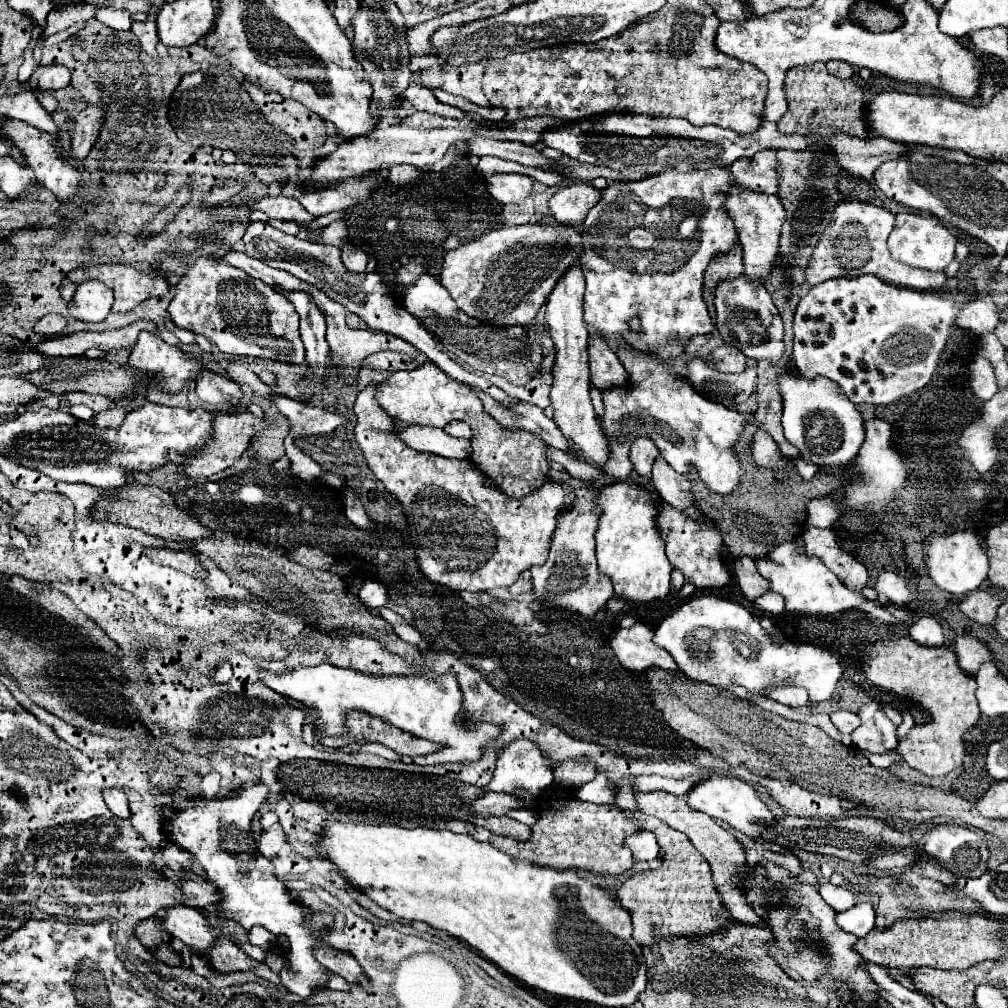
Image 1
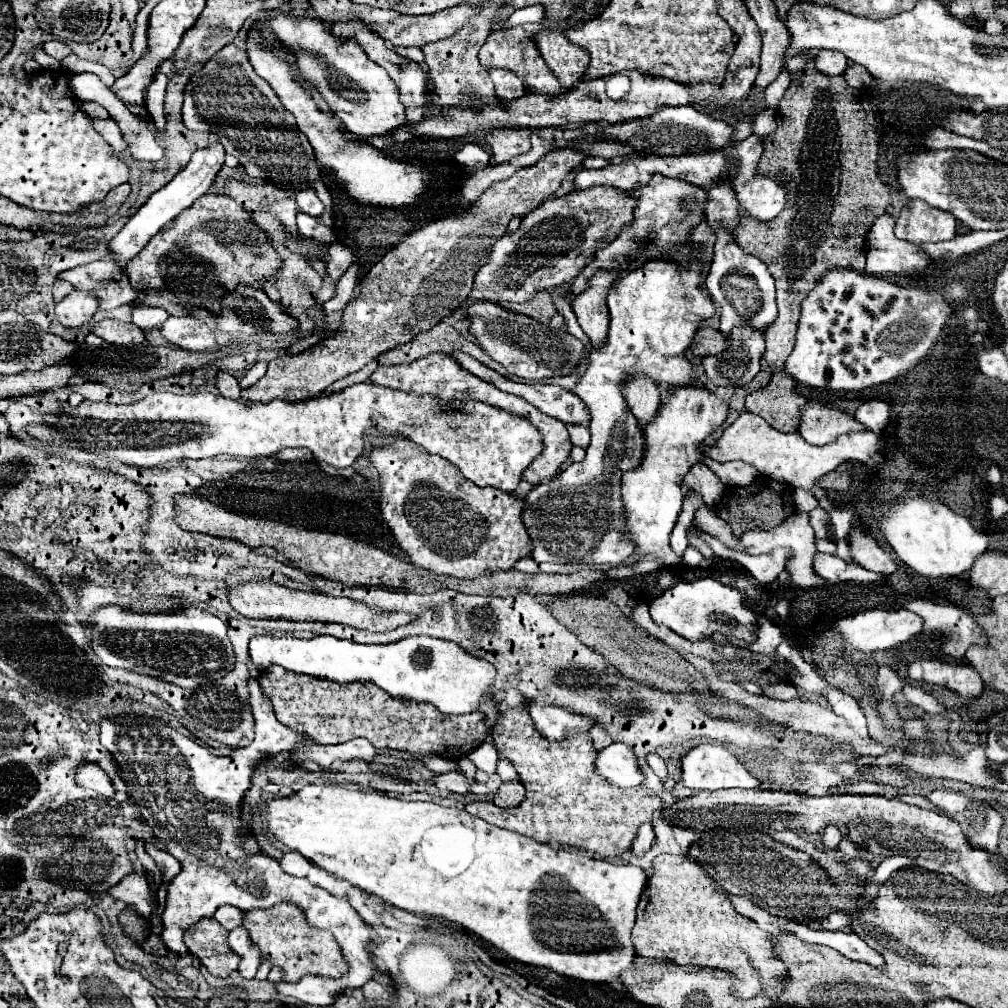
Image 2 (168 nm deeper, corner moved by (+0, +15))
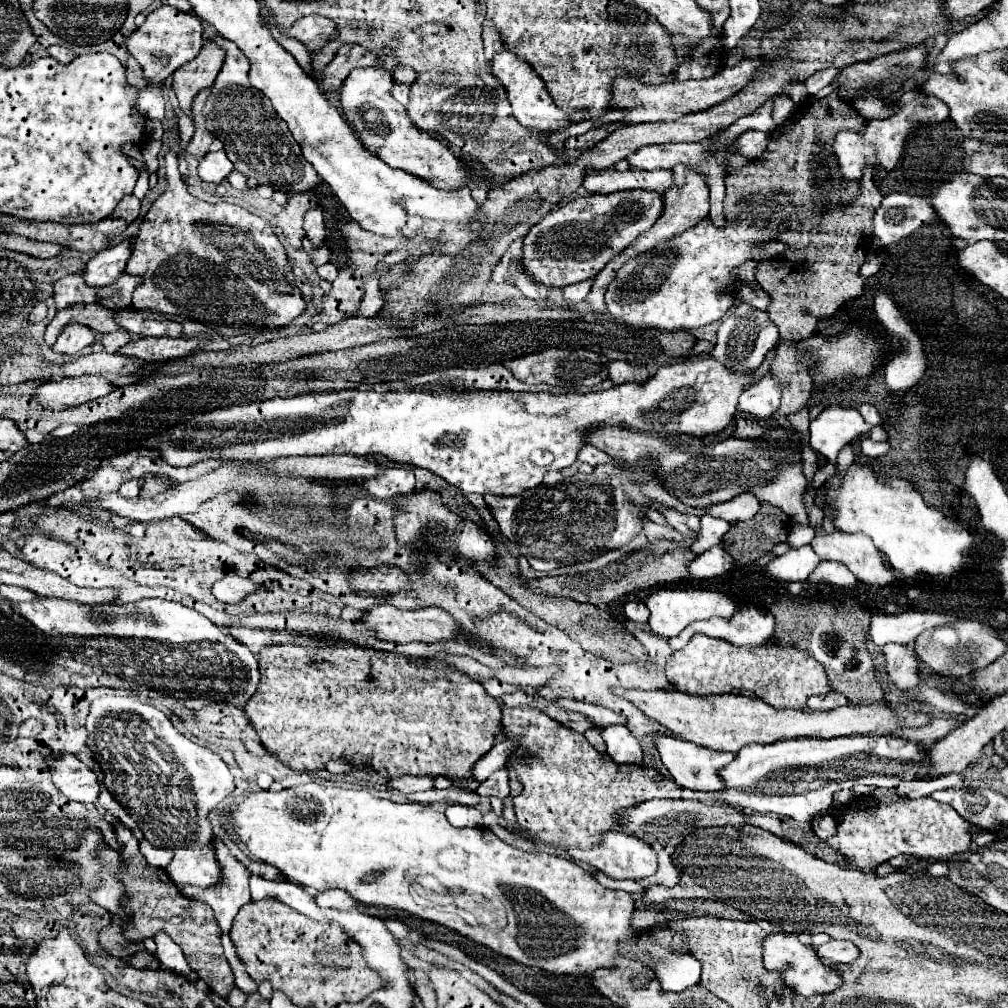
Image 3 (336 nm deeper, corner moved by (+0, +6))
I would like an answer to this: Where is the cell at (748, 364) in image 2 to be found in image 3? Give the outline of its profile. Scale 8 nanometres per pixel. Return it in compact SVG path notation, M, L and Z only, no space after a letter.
M738 303L738 305L734 305L734 311L722 321L722 325L718 329L716 345L712 347L712 355L714 355L714 359L718 359L732 371L734 369L738 373L744 373L750 369L754 371L764 361L764 355L774 345L778 345L778 339L780 339L778 327L770 321L766 311L758 311L746 303Z

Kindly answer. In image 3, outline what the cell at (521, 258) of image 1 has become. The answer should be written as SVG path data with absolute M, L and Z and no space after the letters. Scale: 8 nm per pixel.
M646 189L618 191L610 195L590 195L550 211L524 237L524 269L532 281L546 287L566 287L596 277L604 265L662 215L662 195Z

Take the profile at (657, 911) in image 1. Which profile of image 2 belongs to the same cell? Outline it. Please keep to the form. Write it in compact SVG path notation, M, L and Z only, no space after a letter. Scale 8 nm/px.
M674 854L656 856L652 862L652 870L654 874L652 878L648 878L648 884L640 896L638 916L632 930L632 940L638 956L670 958L682 966L692 964L692 966L730 970L738 976L738 982L732 988L738 998L752 998L760 992L776 998L780 994L780 988L776 988L776 976L784 974L784 964L772 952L768 936L758 936L756 922L744 918L732 908L730 900L718 888L718 884L714 884L710 876L706 876L706 870L696 860L690 860L690 856L674 856Z

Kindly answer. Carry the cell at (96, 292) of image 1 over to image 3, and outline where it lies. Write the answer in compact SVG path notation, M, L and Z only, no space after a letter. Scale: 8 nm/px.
M68 325L62 335L58 337L58 341L54 343L52 351L60 353L60 355L76 355L78 351L82 351L84 347L94 343L94 331L84 327L84 325Z

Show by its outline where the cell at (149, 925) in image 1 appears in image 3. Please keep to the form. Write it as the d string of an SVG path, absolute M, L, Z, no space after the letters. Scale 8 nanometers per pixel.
M116 923L104 927L98 935L98 941L108 955L122 959L122 961L128 961L138 951L138 943L126 941L124 935L122 935L122 927L116 925Z

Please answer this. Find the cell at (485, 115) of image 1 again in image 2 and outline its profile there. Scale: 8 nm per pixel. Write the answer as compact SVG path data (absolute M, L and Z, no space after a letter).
M490 70L498 98L518 98L524 94L522 82L508 70Z

